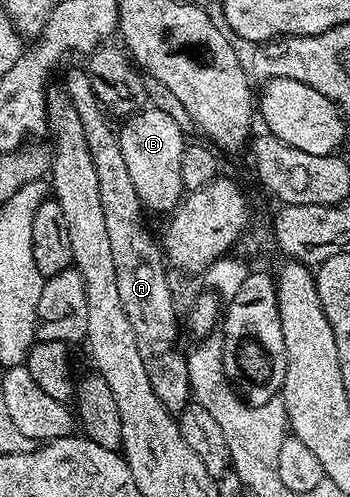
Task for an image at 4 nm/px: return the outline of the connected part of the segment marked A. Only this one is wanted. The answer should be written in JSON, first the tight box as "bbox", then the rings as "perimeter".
{"bbox":[63,68,191,414],"perimeter":[[[71,68],[65,76],[63,89],[76,107],[84,127],[86,145],[97,173],[98,190],[101,193],[102,210],[105,215],[105,230],[112,249],[113,266],[116,269],[117,290],[125,316],[133,329],[138,352],[146,362],[153,392],[162,405],[172,414],[178,414],[191,400],[190,367],[188,359],[175,351],[177,342],[177,314],[167,278],[167,266],[162,249],[151,238],[143,222],[144,209],[136,187],[129,176],[128,166],[121,155],[119,137],[109,126],[108,117],[93,92],[92,82],[86,69]]]}

